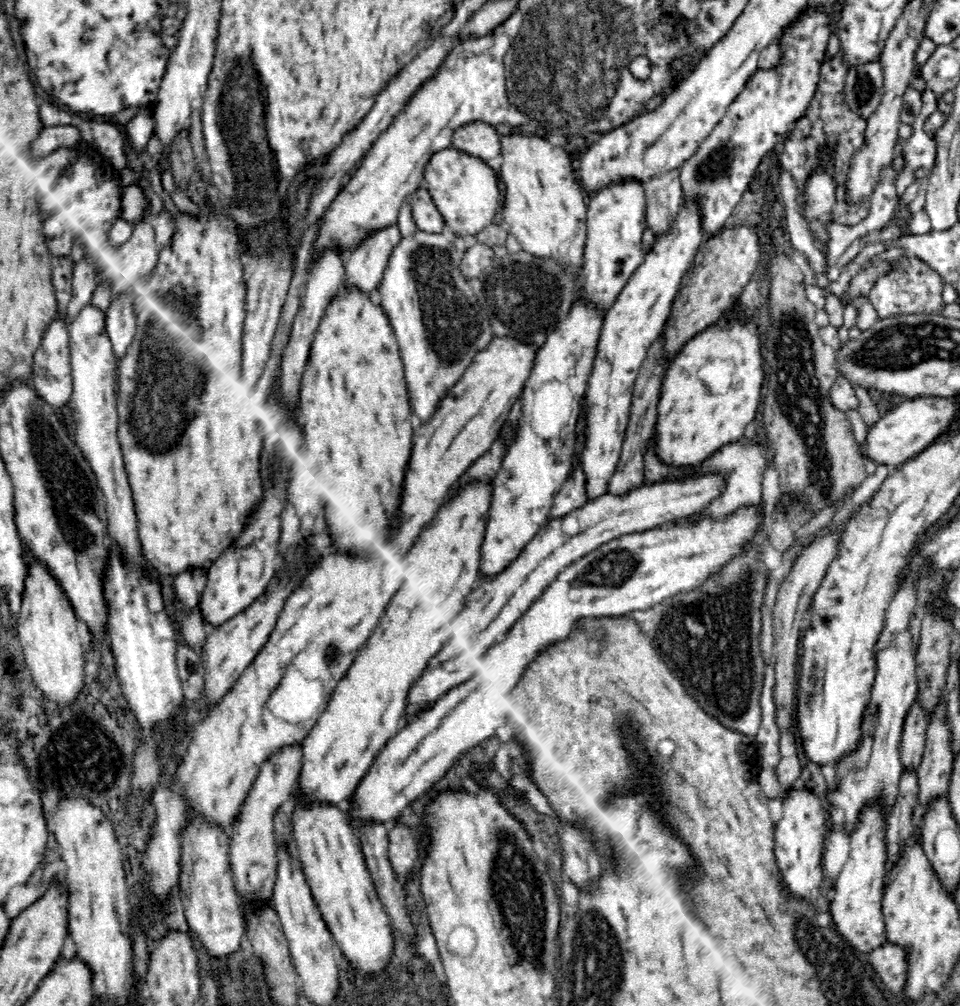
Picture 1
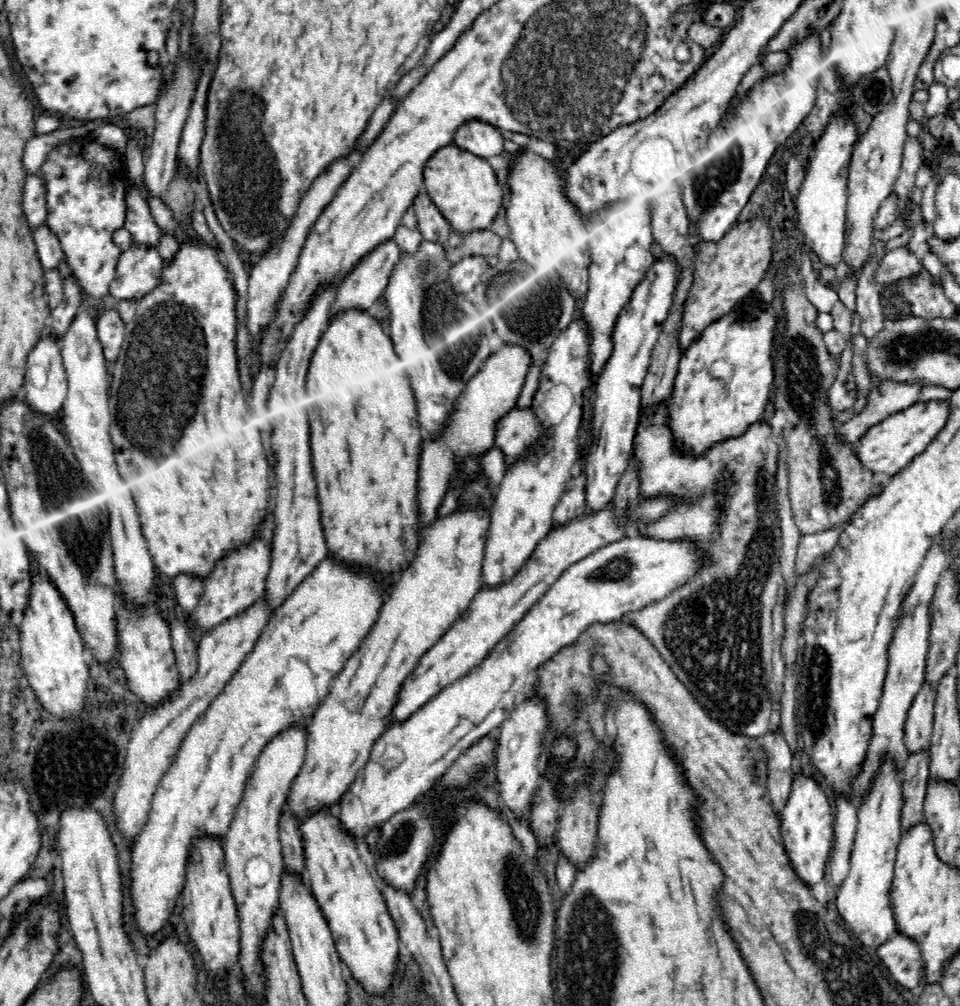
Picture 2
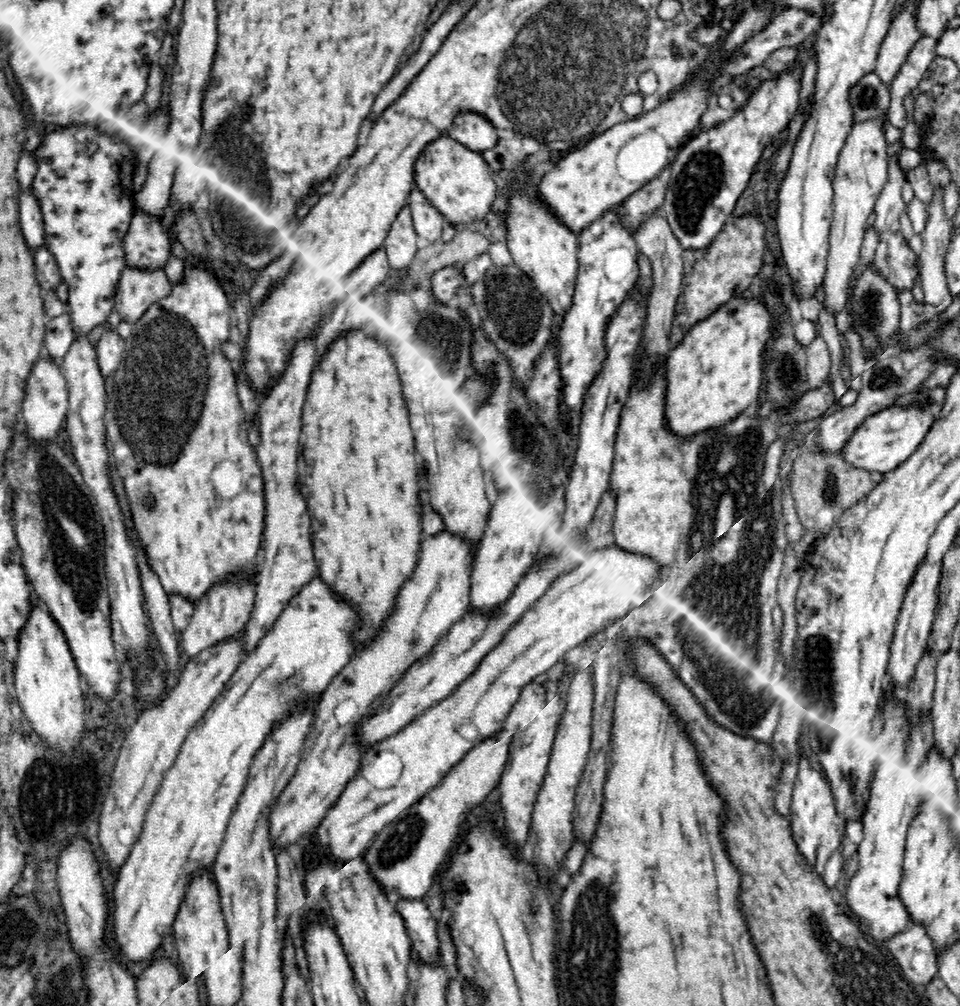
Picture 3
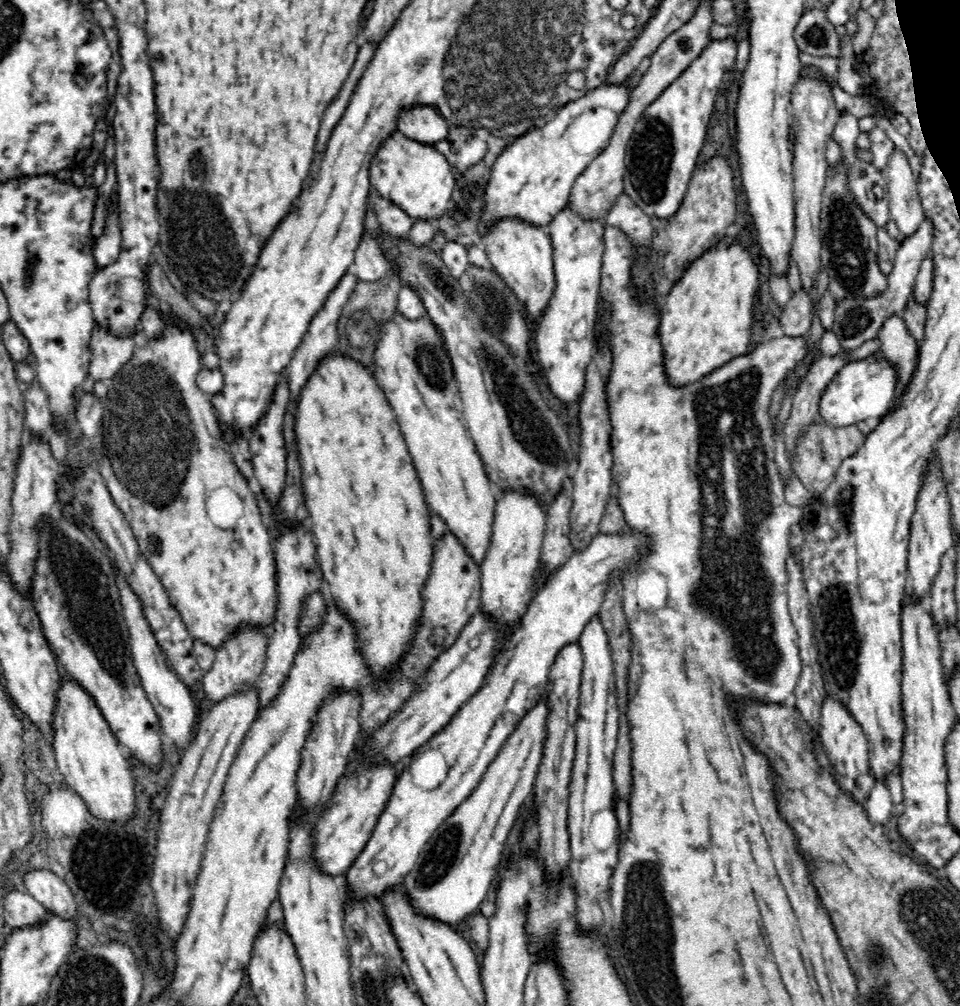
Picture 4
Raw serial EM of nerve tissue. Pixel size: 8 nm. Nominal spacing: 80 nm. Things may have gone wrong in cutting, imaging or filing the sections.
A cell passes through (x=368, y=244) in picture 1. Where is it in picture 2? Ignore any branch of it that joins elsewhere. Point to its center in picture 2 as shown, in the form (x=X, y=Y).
(x=366, y=283)

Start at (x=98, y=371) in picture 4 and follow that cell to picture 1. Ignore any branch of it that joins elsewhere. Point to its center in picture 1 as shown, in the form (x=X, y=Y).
(x=137, y=258)

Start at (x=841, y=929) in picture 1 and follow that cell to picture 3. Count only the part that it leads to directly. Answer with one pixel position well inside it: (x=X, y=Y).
(x=895, y=793)

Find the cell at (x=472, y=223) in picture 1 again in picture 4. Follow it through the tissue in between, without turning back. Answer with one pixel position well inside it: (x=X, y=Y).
(x=417, y=179)

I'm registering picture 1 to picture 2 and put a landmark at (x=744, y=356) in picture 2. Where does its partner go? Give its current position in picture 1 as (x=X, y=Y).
(x=737, y=355)

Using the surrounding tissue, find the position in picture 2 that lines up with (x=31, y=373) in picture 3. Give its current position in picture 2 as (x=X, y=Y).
(x=30, y=364)

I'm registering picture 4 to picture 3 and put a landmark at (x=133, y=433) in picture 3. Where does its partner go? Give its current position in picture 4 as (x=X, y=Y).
(x=127, y=479)

